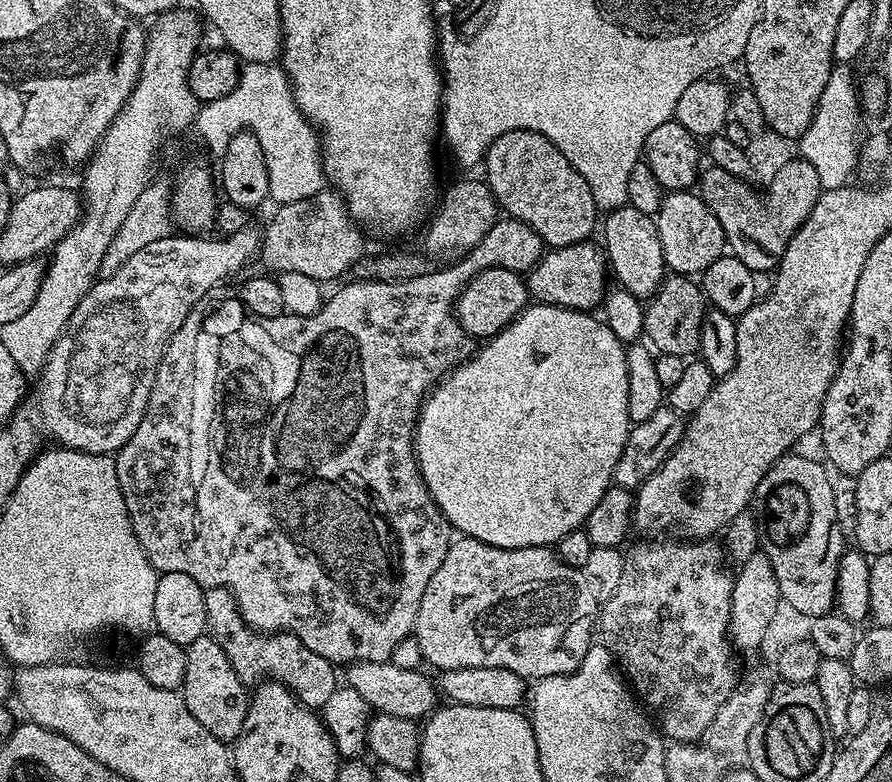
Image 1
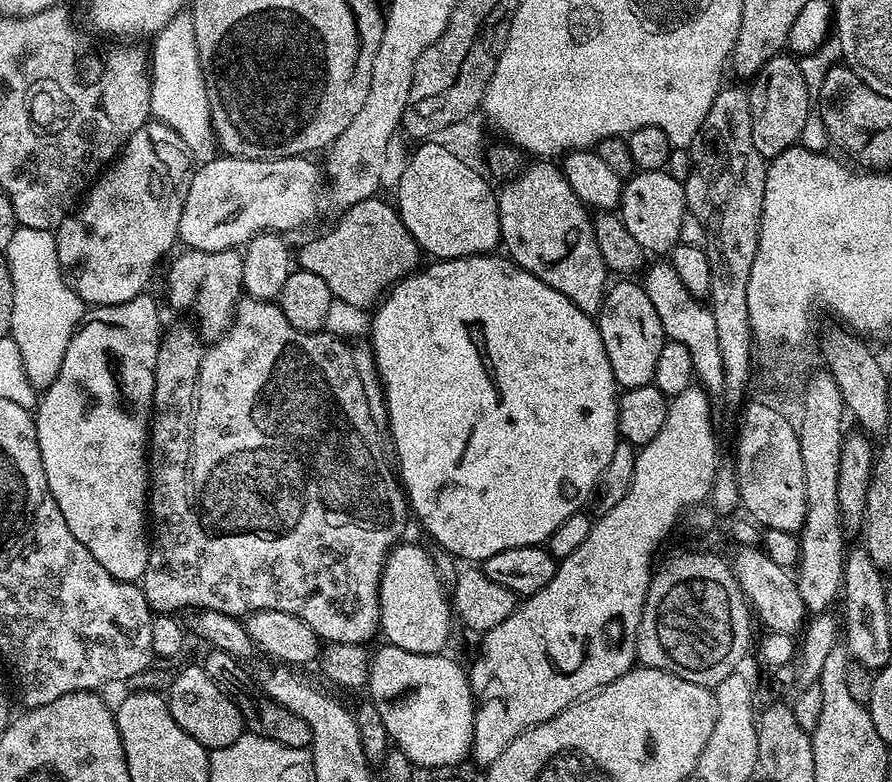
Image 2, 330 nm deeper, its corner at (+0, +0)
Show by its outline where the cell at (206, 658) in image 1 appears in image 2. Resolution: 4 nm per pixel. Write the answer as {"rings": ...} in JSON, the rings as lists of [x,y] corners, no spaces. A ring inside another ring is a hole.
{"rings":[[[203,667],[182,669],[166,691],[166,699],[170,714],[174,714],[174,722],[178,722],[178,726],[182,726],[182,730],[186,730],[186,734],[204,748],[215,750],[230,746],[230,742],[246,731],[240,705],[207,676]]]}

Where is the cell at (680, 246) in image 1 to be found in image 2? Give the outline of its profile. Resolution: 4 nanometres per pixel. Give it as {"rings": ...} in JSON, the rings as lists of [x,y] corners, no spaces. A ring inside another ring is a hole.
{"rings":[[[667,170],[659,172],[637,171],[623,185],[618,209],[621,224],[634,234],[634,242],[642,246],[645,253],[671,253],[675,244],[681,243],[684,232],[684,216],[686,220],[686,205],[684,202],[684,186]]]}

